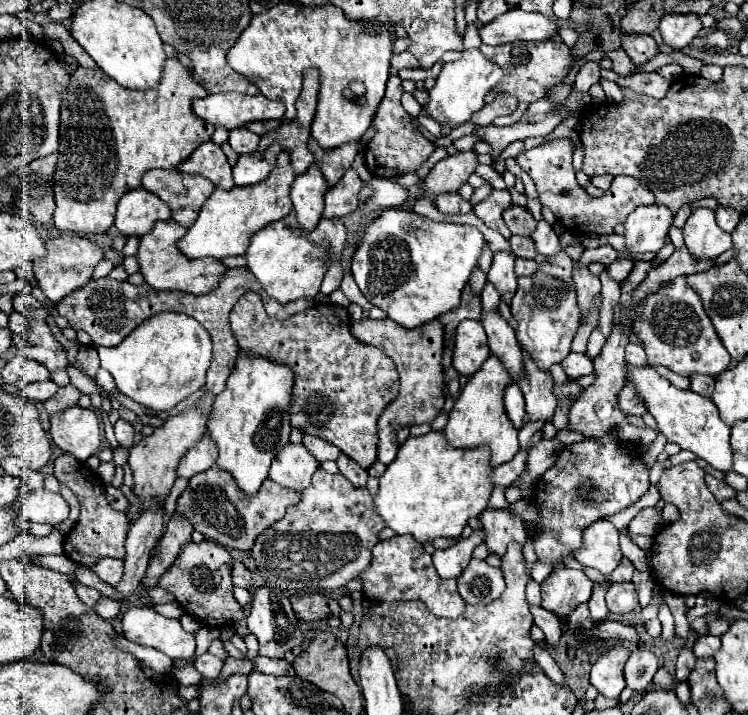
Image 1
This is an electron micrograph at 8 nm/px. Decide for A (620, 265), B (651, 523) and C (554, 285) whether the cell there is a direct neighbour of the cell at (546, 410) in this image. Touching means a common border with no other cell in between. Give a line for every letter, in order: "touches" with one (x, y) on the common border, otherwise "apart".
A: apart
B: apart
C: touches (536, 363)

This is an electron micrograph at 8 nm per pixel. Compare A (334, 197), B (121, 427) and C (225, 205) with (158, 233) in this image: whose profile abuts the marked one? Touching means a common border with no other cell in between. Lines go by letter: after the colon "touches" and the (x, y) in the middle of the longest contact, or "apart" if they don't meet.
A: apart
B: apart
C: touches (192, 258)

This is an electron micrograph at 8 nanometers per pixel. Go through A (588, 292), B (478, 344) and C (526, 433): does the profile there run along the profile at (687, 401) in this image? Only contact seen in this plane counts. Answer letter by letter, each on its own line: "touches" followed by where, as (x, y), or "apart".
A: apart
B: apart
C: apart

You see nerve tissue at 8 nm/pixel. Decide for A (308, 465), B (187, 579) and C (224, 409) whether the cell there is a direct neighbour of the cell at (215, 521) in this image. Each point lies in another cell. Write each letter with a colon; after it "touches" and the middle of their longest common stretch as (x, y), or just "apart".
A: touches (283, 486)
B: touches (216, 543)
C: touches (236, 482)

